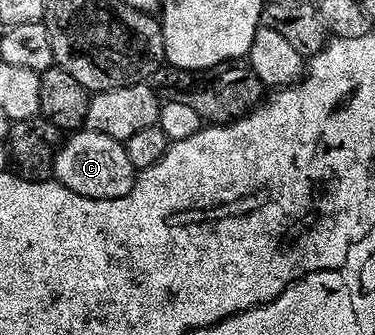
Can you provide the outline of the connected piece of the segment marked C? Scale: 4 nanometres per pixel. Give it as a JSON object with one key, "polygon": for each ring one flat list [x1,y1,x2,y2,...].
{"polygon":[[86,130,74,133,68,140,55,155,54,179,58,183,73,190,73,194,81,194,81,198,90,200,124,200,131,193,137,170,133,162,129,162,124,141,109,138,109,134]]}

